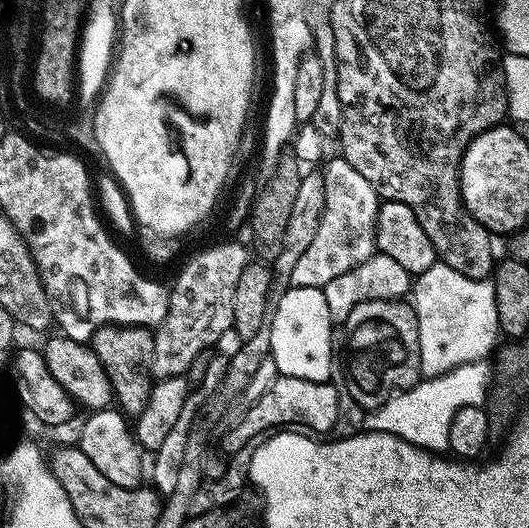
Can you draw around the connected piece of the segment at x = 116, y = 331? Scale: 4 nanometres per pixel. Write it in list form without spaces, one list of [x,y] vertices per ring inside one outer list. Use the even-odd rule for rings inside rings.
[[[108,325],[99,327],[89,340],[89,346],[101,361],[103,372],[111,383],[114,402],[118,410],[131,417],[138,417],[145,409],[145,401],[151,392],[153,376],[153,345],[155,337],[152,328],[142,325]]]

